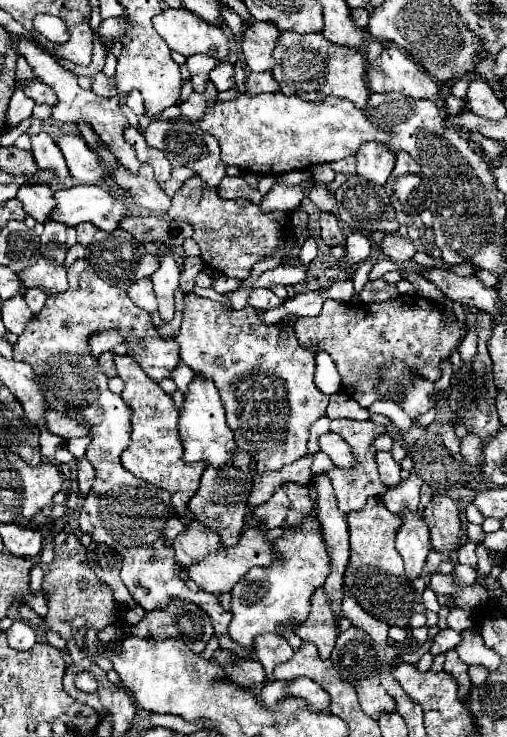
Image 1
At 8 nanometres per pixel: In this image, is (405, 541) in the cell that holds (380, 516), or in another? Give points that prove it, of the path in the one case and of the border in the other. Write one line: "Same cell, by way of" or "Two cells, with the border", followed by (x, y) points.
Two cells, with the border (400, 515), (402, 525), (396, 532), (395, 547), (402, 557), (406, 578), (411, 581)

